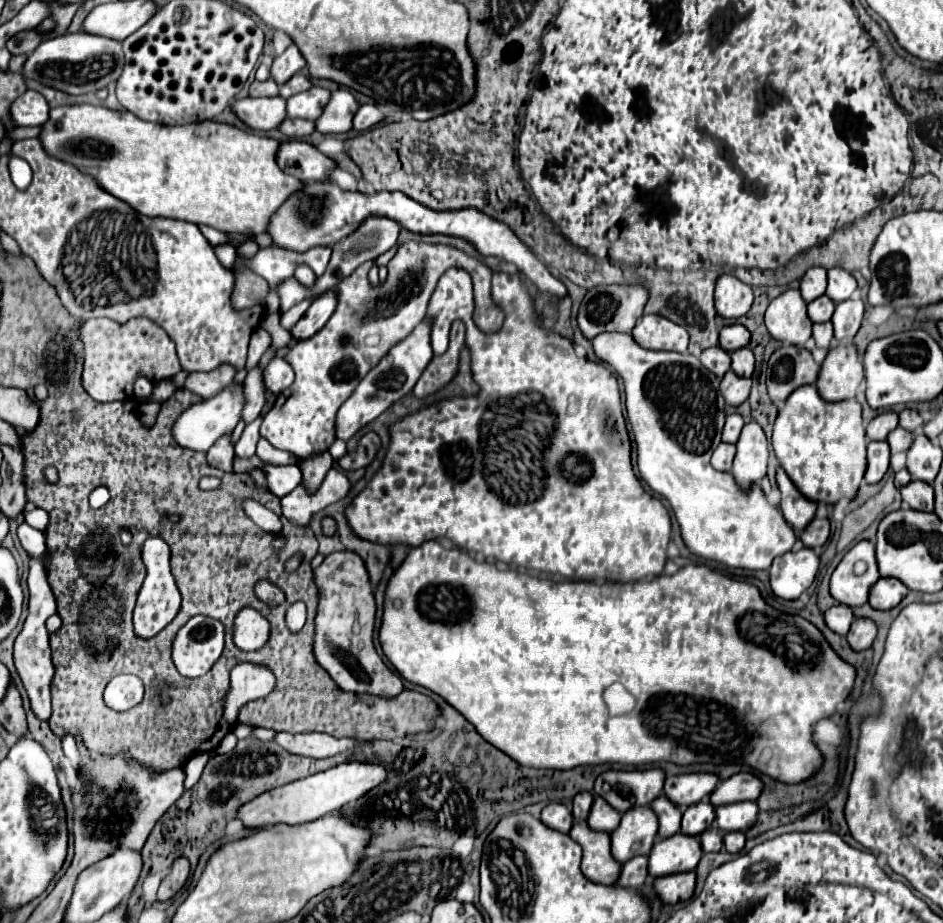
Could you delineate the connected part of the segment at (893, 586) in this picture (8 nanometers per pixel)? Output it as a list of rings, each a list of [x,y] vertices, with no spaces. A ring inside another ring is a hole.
[[[880,578],[870,590],[870,606],[876,610],[890,610],[902,602],[908,588],[894,578]]]

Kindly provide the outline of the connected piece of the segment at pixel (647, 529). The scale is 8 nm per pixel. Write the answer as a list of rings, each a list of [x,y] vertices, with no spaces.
[[[450,268],[440,278],[432,300],[428,304],[428,318],[432,320],[432,348],[434,354],[444,354],[449,344],[449,329],[452,322],[458,318],[466,324],[466,346],[472,354],[472,374],[474,382],[480,386],[480,392],[470,398],[446,398],[440,400],[428,408],[422,408],[414,414],[404,416],[402,420],[394,422],[390,426],[390,446],[384,456],[384,462],[380,470],[374,474],[374,478],[366,484],[366,488],[346,506],[346,520],[352,532],[368,542],[376,542],[382,546],[394,546],[394,544],[406,544],[406,546],[420,546],[426,540],[436,540],[440,536],[450,538],[456,546],[466,548],[470,552],[482,552],[488,560],[500,560],[510,566],[522,566],[522,568],[534,568],[540,572],[552,572],[562,574],[564,578],[574,580],[596,580],[596,582],[630,582],[630,580],[642,580],[646,576],[658,576],[664,570],[666,564],[666,546],[670,540],[670,516],[668,510],[662,506],[658,498],[648,494],[640,480],[636,478],[632,470],[632,446],[627,428],[624,426],[625,418],[620,402],[620,388],[618,380],[612,370],[606,366],[592,362],[584,356],[578,356],[574,350],[574,344],[568,338],[562,338],[560,334],[548,332],[536,324],[536,320],[528,314],[534,314],[534,300],[526,292],[522,280],[518,274],[506,274],[506,272],[494,272],[492,276],[492,298],[494,302],[504,310],[506,320],[500,332],[496,334],[484,334],[476,328],[472,322],[472,278],[462,268]]]

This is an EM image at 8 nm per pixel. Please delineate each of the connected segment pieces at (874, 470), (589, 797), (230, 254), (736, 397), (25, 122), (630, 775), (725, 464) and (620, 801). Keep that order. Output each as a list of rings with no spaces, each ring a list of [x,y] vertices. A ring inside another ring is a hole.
[[[870,442],[868,444],[868,468],[864,480],[876,484],[884,478],[890,466],[890,446],[888,442]]]
[[[580,792],[580,794],[574,798],[574,808],[572,808],[574,818],[586,818],[588,812],[590,812],[592,802],[594,802],[594,794],[592,794],[592,792]]]
[[[218,246],[216,256],[220,264],[224,264],[226,270],[234,270],[234,258],[236,258],[236,248],[234,246]]]
[[[728,370],[726,376],[724,376],[722,382],[720,382],[722,396],[724,396],[724,400],[726,400],[730,406],[740,406],[744,400],[748,400],[748,396],[750,396],[750,386],[752,386],[752,380],[750,380],[750,378],[736,376],[732,370]]]
[[[26,90],[10,104],[10,120],[14,126],[42,126],[48,120],[48,102],[42,94]]]
[[[660,768],[618,772],[618,776],[612,782],[612,786],[616,786],[618,782],[624,784],[624,786],[628,786],[630,788],[630,794],[636,798],[634,806],[646,806],[646,804],[650,804],[654,798],[658,798],[662,794],[664,776],[666,774]]]
[[[720,444],[714,454],[712,454],[712,466],[718,472],[730,472],[732,462],[734,462],[734,454],[736,454],[736,446],[734,444]]]
[[[596,782],[593,791],[596,795],[604,796],[604,798],[606,798],[606,800],[608,800],[608,802],[610,802],[610,804],[616,808],[616,810],[620,810],[620,812],[624,812],[624,810],[628,810],[628,808],[632,806],[632,804],[628,802],[628,798],[620,796],[616,790],[610,790],[608,794],[606,794],[606,792],[600,792],[600,790],[596,792]]]

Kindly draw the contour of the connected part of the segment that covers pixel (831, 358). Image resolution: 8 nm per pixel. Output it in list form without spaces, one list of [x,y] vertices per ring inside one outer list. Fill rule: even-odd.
[[[844,344],[834,346],[828,352],[820,368],[816,388],[822,400],[842,402],[852,400],[862,382],[864,382],[862,358],[858,356],[854,344]]]

